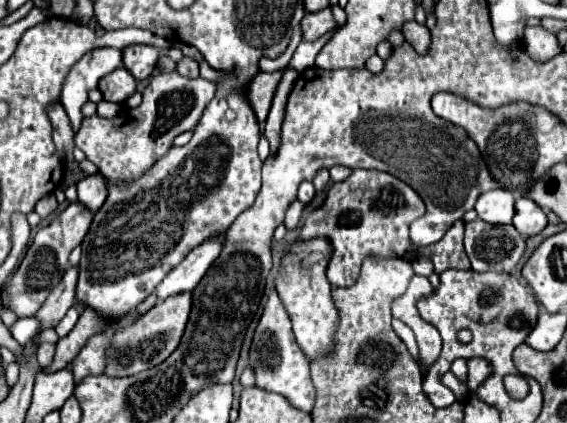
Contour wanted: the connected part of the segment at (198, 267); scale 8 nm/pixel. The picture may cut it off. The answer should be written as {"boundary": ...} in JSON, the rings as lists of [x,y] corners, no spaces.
{"boundary":[[[225,233],[209,237],[209,241],[203,241],[193,249],[159,285],[157,285],[157,295],[159,299],[167,299],[171,295],[183,293],[183,291],[193,291],[197,283],[203,279],[207,269],[211,267],[211,261],[215,261],[223,249],[225,243]]]}

